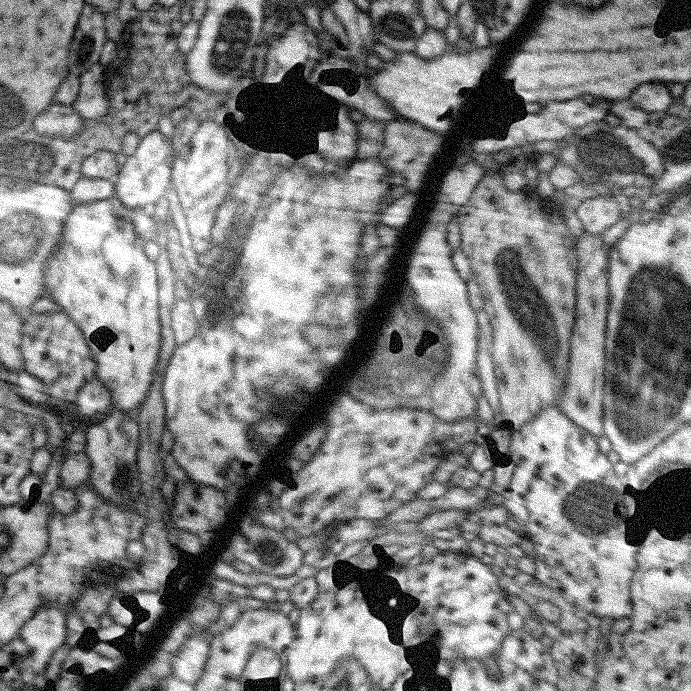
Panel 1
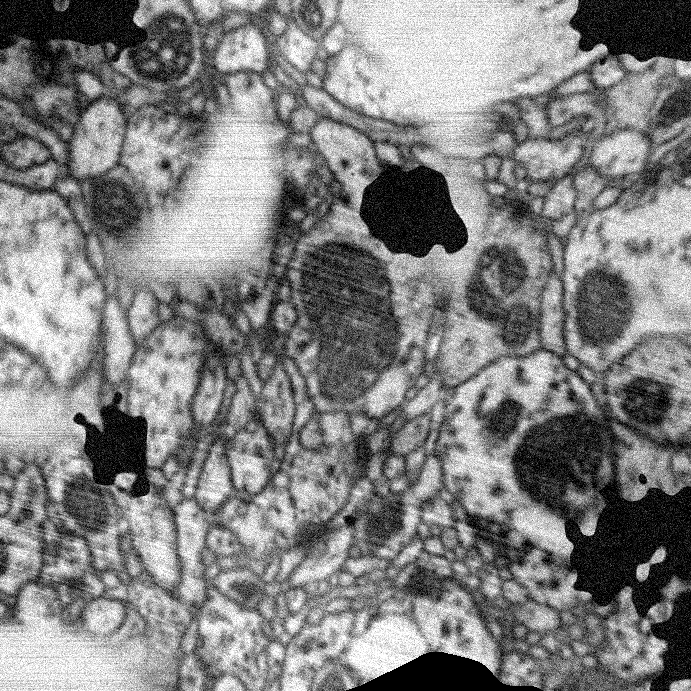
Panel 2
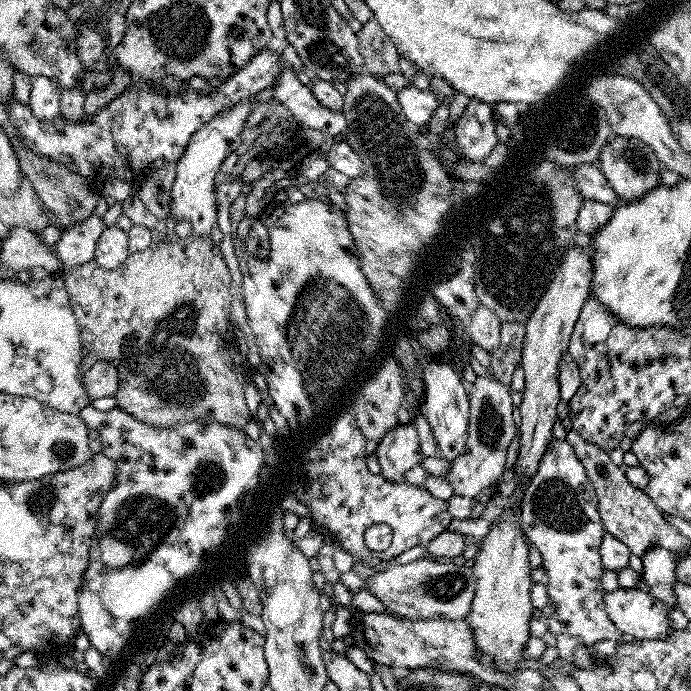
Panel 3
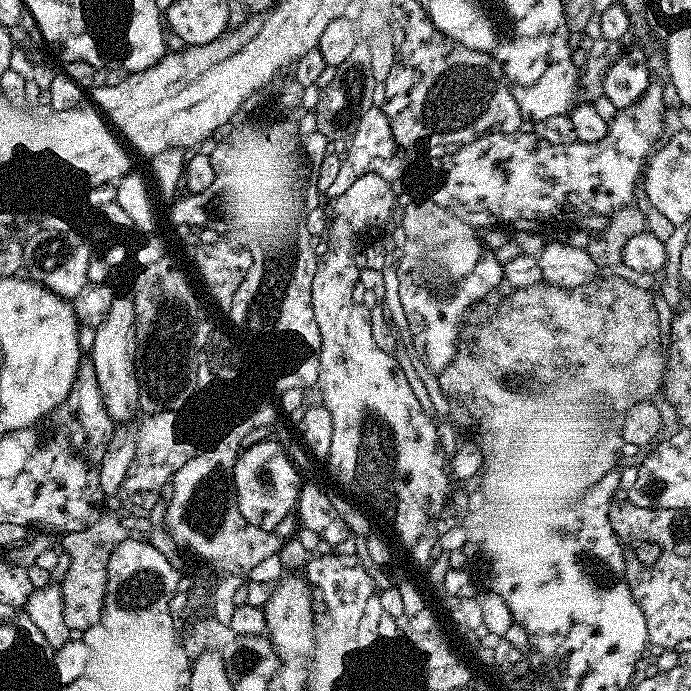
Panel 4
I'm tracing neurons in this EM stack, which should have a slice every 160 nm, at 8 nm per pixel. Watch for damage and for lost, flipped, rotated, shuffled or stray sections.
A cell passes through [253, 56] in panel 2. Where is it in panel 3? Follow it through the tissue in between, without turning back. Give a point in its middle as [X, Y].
[415, 103]

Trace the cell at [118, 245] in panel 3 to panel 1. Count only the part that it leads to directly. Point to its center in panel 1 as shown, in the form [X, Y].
[598, 213]

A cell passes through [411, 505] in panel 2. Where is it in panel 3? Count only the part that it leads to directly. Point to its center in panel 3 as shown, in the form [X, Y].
[294, 667]

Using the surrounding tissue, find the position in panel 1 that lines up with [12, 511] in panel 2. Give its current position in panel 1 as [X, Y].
[48, 488]

